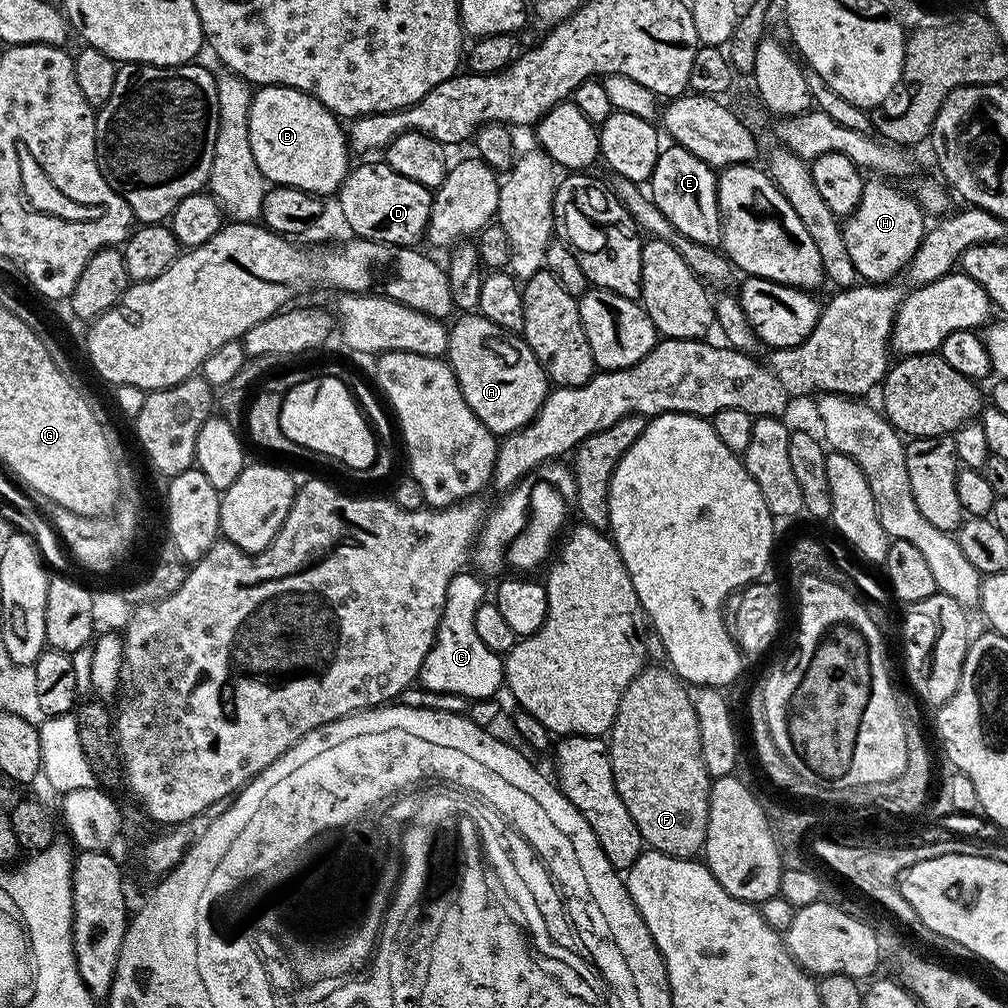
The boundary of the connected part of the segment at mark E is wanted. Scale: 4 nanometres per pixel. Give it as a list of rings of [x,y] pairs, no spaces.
[[[672,144],[661,147],[650,181],[650,195],[678,234],[686,234],[686,238],[694,238],[694,242],[716,246],[721,243],[717,179],[717,169],[690,154],[681,144]]]

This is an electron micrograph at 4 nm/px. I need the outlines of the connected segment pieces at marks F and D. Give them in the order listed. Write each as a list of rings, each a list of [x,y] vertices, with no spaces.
[[[651,668],[631,680],[620,697],[620,707],[616,709],[616,720],[610,733],[612,777],[645,845],[664,856],[690,860],[703,849],[706,838],[710,777],[702,758],[698,718],[689,689],[671,671]]]
[[[386,162],[380,164],[360,164],[351,169],[342,182],[338,199],[340,212],[348,223],[353,237],[379,244],[410,248],[425,239],[430,214],[432,213],[433,189],[422,186],[398,174]]]

